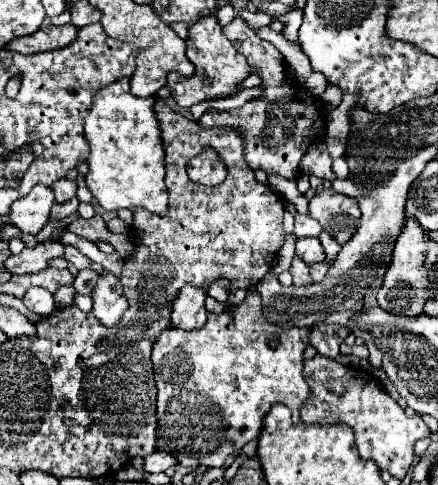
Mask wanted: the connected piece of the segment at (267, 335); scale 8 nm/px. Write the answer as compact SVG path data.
M249 292L245 302L231 308L231 312L223 312L223 314L207 314L207 324L195 332L179 332L177 328L167 328L161 332L159 340L153 344L153 370L155 370L155 384L157 384L157 450L161 452L169 452L177 458L177 462L185 468L199 468L199 466L207 466L207 468L219 468L225 464L225 460L239 452L249 440L259 438L259 432L263 430L263 420L269 414L271 406L275 402L283 402L287 404L287 408L291 408L293 412L293 422L299 424L299 406L307 400L309 388L307 382L303 380L303 350L309 342L309 328L275 328L273 324L269 324L263 314L261 314L261 298L257 292Z

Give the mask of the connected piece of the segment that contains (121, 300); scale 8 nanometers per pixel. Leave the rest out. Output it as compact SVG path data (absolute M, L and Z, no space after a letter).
M103 270L99 274L91 298L93 298L93 312L97 320L105 326L113 326L115 322L119 322L119 318L127 310L127 298L123 294L121 282L111 272Z

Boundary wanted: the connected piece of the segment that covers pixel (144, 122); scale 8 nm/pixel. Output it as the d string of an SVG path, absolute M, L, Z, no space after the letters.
M129 78L103 86L95 92L89 116L85 120L85 138L89 142L87 188L105 210L145 208L153 214L167 212L169 196L165 188L163 142L153 112L153 98L137 98L129 90Z

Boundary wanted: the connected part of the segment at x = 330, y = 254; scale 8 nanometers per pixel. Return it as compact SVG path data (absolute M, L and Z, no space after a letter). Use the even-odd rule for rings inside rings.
M321 232L321 234L319 234L319 240L321 240L323 248L325 248L325 254L327 254L327 262L331 262L331 260L337 256L337 252L341 250L341 246L339 246L339 244L337 244L337 240L335 240L333 236L329 236L327 232Z

